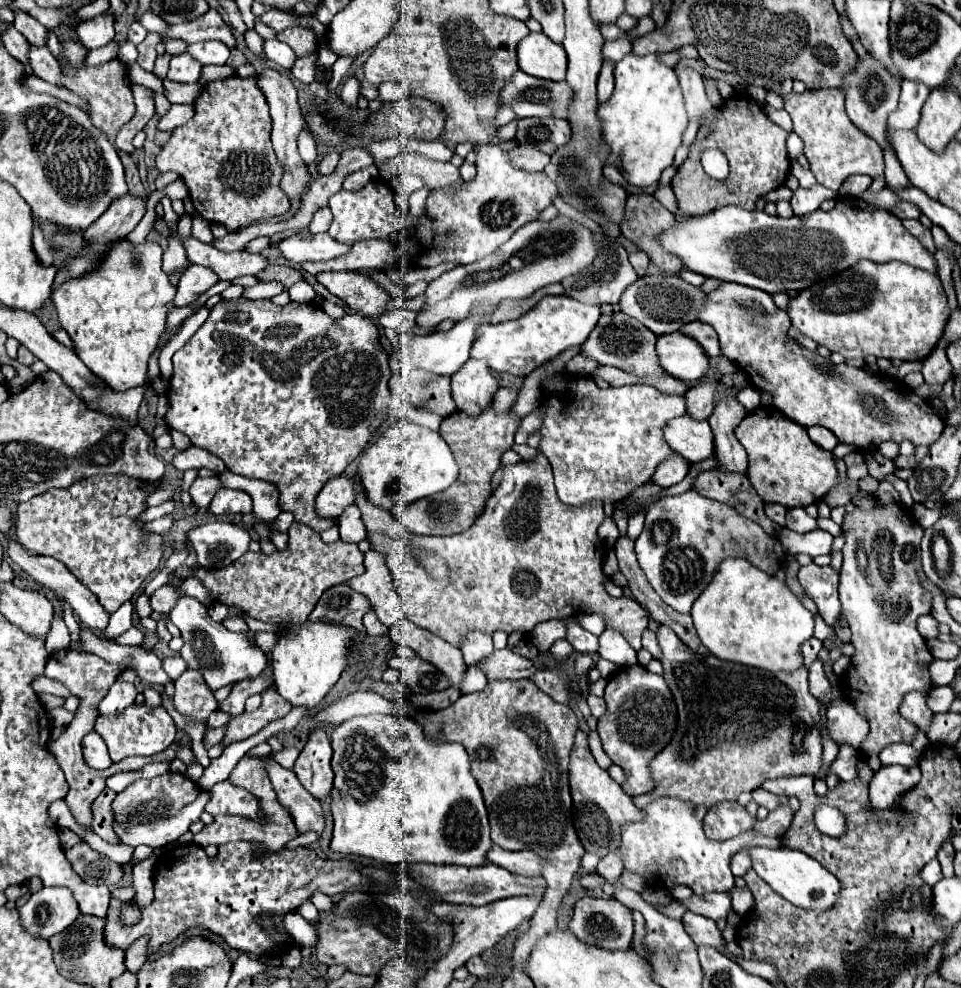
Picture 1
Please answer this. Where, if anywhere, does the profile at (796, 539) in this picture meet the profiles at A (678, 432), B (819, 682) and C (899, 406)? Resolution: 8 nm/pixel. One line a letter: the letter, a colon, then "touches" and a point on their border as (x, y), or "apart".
A: apart
B: apart
C: apart

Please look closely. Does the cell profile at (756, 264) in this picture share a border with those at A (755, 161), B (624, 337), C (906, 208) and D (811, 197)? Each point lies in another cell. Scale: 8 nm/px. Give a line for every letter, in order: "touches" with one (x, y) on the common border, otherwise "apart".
A: touches (719, 207)
B: apart
C: touches (895, 215)
D: touches (806, 215)

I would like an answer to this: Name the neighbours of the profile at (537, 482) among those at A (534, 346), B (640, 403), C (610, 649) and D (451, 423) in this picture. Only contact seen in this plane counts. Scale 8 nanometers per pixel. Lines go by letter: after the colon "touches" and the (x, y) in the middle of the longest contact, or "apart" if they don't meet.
A: apart
B: touches (555, 487)
C: touches (624, 637)
D: touches (457, 533)

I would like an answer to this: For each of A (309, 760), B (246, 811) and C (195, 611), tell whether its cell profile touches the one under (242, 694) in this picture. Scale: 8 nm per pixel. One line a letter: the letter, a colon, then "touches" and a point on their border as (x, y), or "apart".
A: apart
B: apart
C: touches (250, 680)

